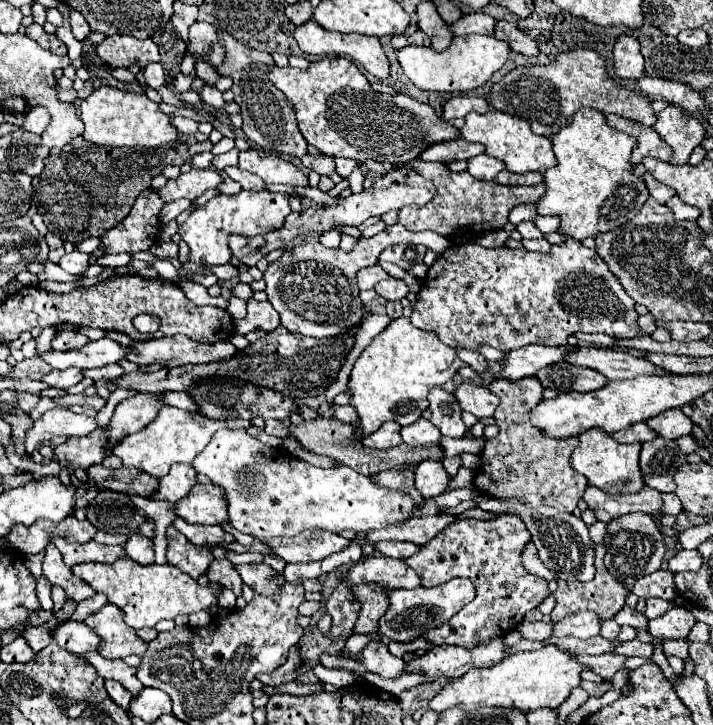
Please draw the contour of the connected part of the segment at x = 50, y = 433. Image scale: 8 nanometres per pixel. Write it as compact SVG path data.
M56 407L46 411L34 427L26 433L26 451L32 453L38 443L52 441L54 437L76 437L76 435L90 435L98 427L98 421L94 417L76 415L64 407Z

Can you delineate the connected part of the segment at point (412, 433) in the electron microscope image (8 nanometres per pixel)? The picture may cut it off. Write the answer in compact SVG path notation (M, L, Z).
M420 417L418 421L414 421L408 427L402 427L402 439L408 445L428 445L428 443L438 443L440 441L440 431L436 431L436 427Z

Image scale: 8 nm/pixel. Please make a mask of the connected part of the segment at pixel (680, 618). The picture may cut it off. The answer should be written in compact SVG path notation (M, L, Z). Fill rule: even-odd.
M672 607L662 617L648 623L648 631L656 639L686 639L690 629L696 625L696 617L686 607Z

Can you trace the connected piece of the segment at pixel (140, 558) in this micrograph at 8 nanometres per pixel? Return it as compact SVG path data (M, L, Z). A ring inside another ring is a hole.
M132 535L126 543L126 553L132 561L138 561L140 565L154 563L154 543L144 535Z

